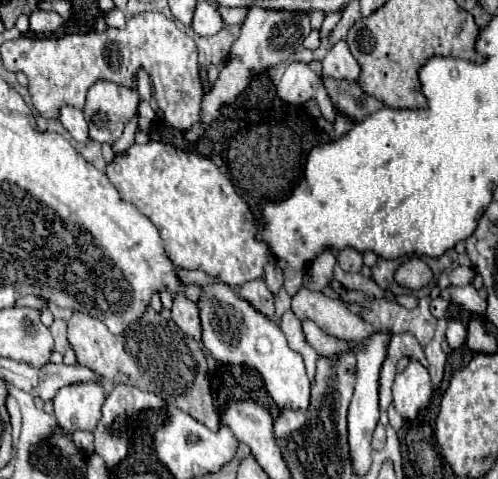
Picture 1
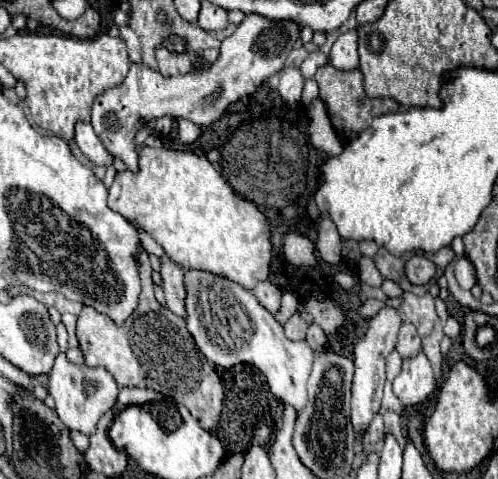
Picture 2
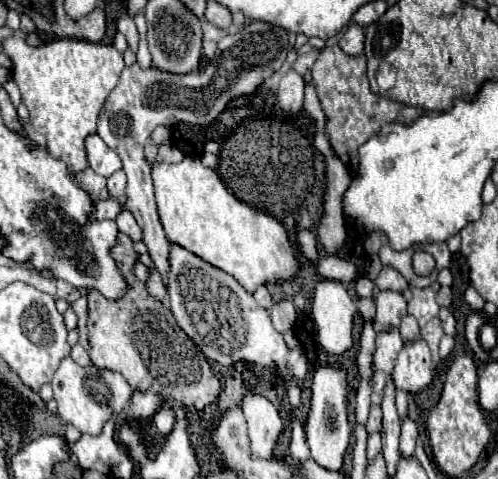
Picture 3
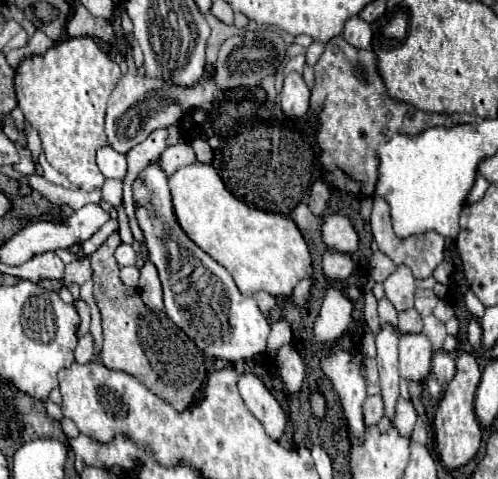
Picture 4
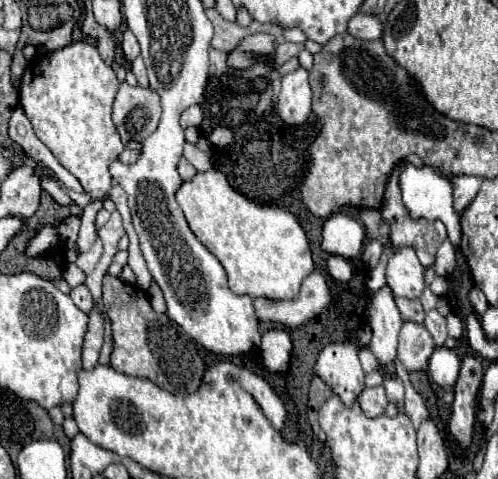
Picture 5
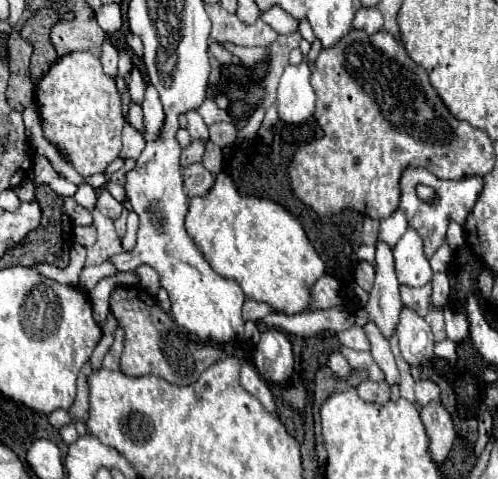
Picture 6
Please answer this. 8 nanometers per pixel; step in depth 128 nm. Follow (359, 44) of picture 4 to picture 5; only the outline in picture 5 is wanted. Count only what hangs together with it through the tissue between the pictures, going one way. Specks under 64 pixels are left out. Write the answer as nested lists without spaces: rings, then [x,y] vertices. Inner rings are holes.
[[[358,12],[348,24],[348,32],[360,40],[378,40],[378,38],[382,38],[384,28],[382,28],[382,22],[378,20],[378,16]]]

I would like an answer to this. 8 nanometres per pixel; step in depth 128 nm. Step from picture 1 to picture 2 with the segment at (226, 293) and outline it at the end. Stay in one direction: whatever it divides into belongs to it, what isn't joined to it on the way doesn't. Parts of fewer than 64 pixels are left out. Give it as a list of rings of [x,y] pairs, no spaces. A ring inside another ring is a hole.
[[[186,270],[184,272],[184,288],[186,288],[186,328],[192,334],[192,338],[196,338],[196,346],[200,348],[200,352],[204,352],[204,356],[208,358],[208,362],[212,362],[214,366],[220,368],[232,368],[238,362],[246,362],[256,366],[260,372],[264,372],[270,392],[282,400],[284,404],[292,404],[298,412],[306,406],[306,382],[312,370],[312,358],[314,352],[308,346],[308,342],[290,342],[284,336],[282,326],[274,320],[274,316],[260,306],[260,302],[254,298],[254,294],[246,288],[242,288],[240,284],[216,276],[212,272],[206,270]]]

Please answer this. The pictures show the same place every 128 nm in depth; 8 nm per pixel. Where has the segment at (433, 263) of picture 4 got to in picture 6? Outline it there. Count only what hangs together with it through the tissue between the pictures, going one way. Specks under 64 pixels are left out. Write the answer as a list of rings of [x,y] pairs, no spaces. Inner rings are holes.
[[[408,168],[402,174],[400,190],[402,190],[400,210],[406,210],[408,224],[412,228],[416,228],[416,232],[420,232],[420,236],[424,240],[424,252],[426,252],[428,258],[432,258],[434,252],[444,244],[448,224],[450,222],[458,222],[458,224],[466,222],[468,214],[472,212],[480,192],[482,192],[482,178],[480,176],[472,176],[472,178],[462,178],[462,180],[440,180],[440,178],[436,178],[432,172],[424,170],[424,168]],[[420,184],[434,188],[434,192],[436,192],[436,200],[434,202],[424,202],[416,194],[416,186],[420,186]]]

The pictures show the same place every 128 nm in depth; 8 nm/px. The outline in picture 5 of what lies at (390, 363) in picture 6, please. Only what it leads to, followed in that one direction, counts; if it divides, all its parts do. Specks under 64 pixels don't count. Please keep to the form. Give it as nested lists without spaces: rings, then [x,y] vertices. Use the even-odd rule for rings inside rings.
[[[384,374],[384,388],[390,402],[396,402],[400,410],[404,410],[404,384],[396,374]]]

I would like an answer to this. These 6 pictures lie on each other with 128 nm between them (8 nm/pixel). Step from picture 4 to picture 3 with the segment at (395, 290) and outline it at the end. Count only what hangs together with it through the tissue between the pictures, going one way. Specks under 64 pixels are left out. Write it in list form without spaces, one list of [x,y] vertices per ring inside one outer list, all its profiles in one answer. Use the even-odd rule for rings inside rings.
[[[382,290],[376,298],[376,318],[374,318],[374,330],[390,330],[398,328],[400,320],[406,316],[406,298],[402,292],[394,290]]]

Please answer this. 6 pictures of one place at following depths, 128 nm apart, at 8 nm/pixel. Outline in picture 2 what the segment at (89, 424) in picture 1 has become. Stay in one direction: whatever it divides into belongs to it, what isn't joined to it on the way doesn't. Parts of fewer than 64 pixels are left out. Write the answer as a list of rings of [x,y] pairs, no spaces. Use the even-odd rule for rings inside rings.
[[[60,354],[54,362],[52,372],[48,374],[48,392],[52,394],[56,402],[56,414],[58,418],[70,428],[78,430],[86,436],[92,436],[96,432],[96,424],[102,414],[112,410],[118,398],[118,384],[114,376],[104,370],[104,368],[88,368],[88,366],[78,366],[72,364],[66,354]]]

